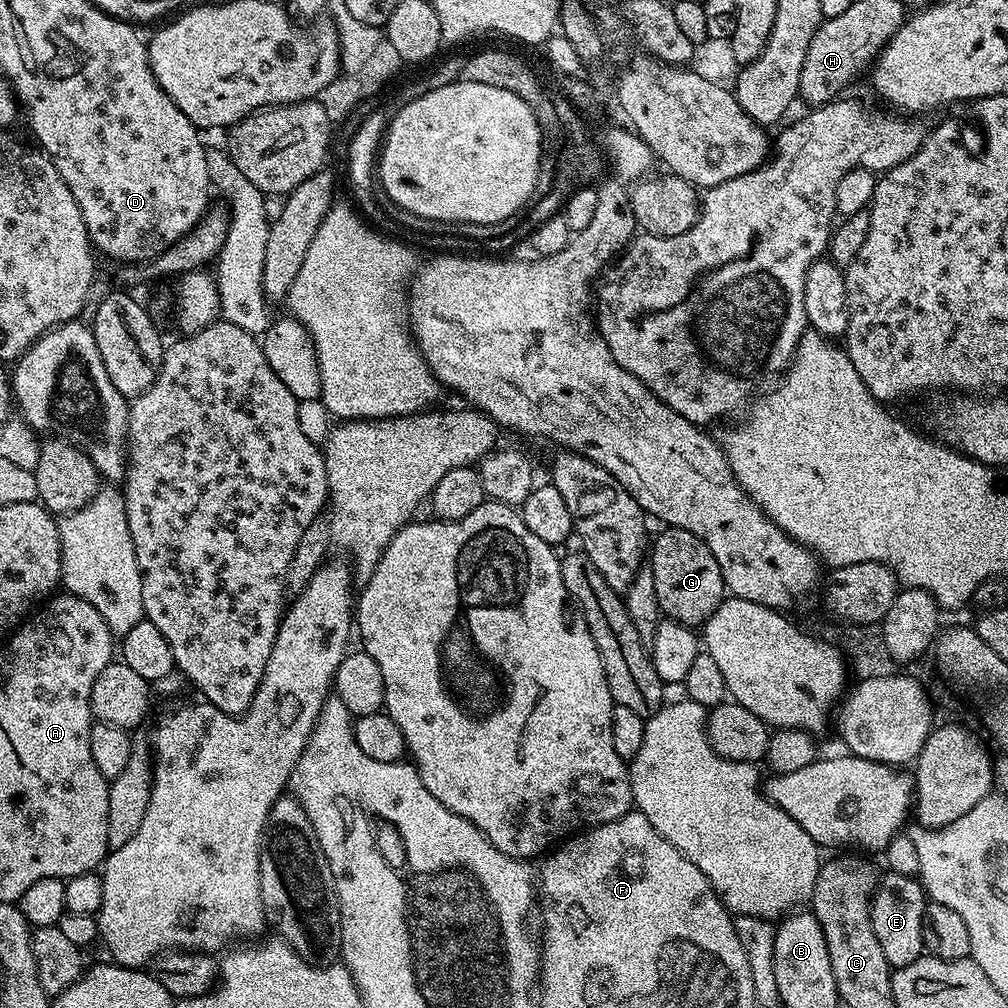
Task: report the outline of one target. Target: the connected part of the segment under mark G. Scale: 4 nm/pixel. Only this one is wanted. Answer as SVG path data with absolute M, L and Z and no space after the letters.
M665 527L663 531L650 544L650 567L654 574L654 590L658 590L658 606L667 619L695 629L703 626L726 599L722 570L714 554L710 554L708 547L690 534L690 530Z

